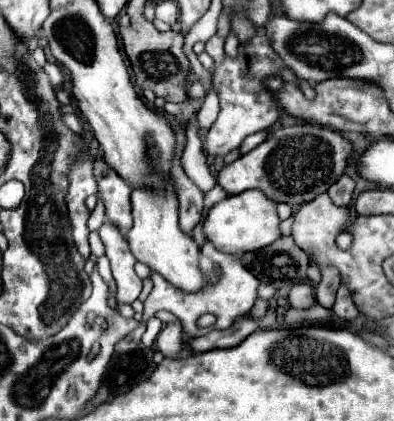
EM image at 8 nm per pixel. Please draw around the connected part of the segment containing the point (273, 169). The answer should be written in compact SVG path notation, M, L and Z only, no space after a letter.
M295 124L289 128L271 130L263 144L227 164L219 172L217 182L227 194L241 194L245 190L257 188L275 202L287 202L295 206L327 192L327 188L345 172L351 154L353 144L339 132L313 124Z

